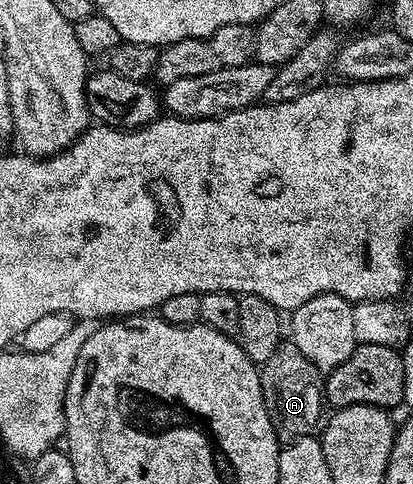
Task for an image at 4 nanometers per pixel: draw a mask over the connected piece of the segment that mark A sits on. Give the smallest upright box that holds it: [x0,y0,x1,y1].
[259,341,326,444]

